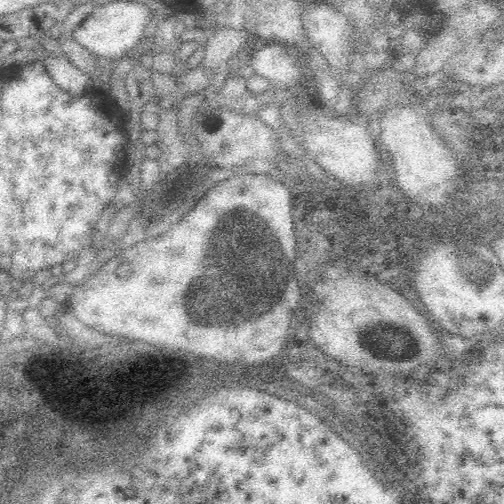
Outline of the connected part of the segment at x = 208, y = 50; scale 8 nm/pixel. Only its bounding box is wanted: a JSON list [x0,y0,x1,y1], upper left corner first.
[202,28,246,70]

